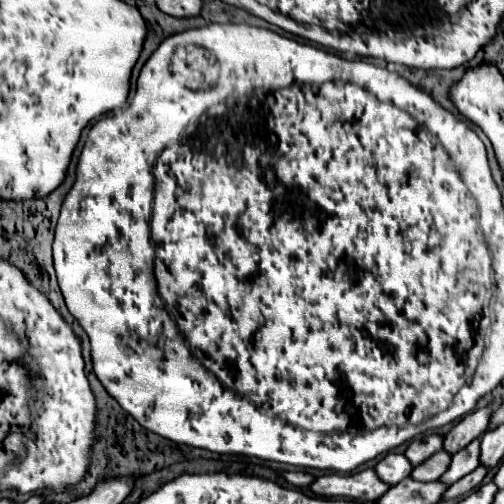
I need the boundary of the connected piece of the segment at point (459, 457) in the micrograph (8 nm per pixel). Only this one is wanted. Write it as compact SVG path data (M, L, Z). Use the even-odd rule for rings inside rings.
M472 440L464 450L456 452L452 456L452 464L440 480L446 484L452 484L452 482L460 480L462 476L470 474L472 470L476 470L478 466L480 466L480 440Z

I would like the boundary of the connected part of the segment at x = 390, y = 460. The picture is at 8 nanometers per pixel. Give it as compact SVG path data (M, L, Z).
M392 452L392 454L386 454L378 464L376 464L376 474L388 482L388 484L398 484L402 482L404 478L408 478L412 474L414 466L412 462L408 462L408 458L404 458L404 454L400 452Z

